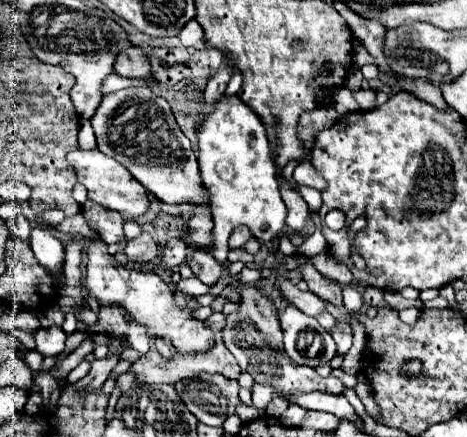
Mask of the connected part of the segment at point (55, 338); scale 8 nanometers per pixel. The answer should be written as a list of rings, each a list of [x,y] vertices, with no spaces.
[[[51,325],[47,329],[39,329],[35,333],[35,343],[37,343],[37,351],[43,355],[43,357],[53,357],[53,355],[61,355],[63,349],[65,349],[65,339],[67,335],[63,333],[61,327],[57,325]]]

